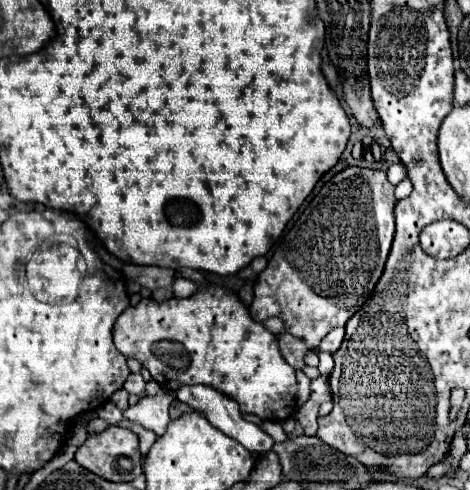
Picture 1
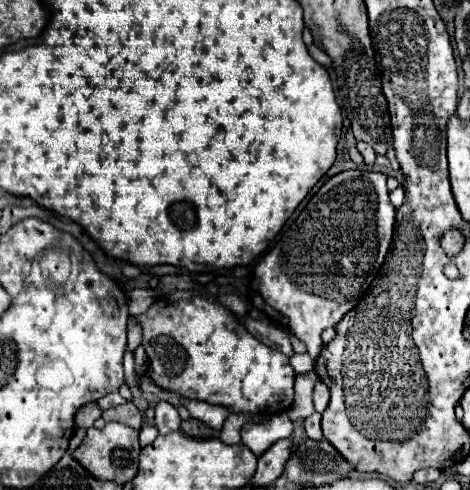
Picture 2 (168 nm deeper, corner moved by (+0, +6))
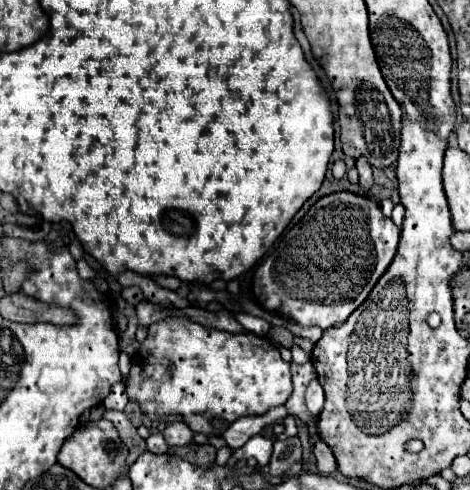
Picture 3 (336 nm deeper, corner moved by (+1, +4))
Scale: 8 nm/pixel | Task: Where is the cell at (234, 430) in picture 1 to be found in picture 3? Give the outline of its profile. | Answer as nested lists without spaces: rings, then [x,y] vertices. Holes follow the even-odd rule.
[[[257,434],[243,448],[235,450],[233,458],[235,460],[255,460],[257,466],[267,466],[271,458],[271,450],[273,450],[273,442],[265,438],[263,434]]]

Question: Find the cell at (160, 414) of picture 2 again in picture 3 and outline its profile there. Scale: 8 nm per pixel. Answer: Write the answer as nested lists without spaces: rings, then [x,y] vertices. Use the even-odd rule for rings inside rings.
[[[183,422],[167,424],[167,428],[163,430],[163,436],[165,436],[165,440],[167,440],[169,446],[185,446],[185,444],[193,442],[193,432]]]

